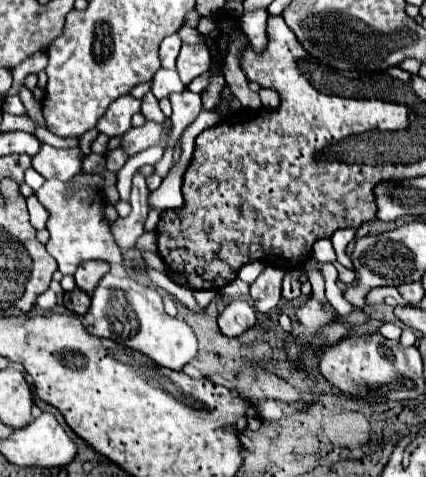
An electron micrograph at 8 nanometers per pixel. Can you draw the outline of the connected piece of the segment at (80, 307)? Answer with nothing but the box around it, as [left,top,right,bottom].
[64,289,90,315]

